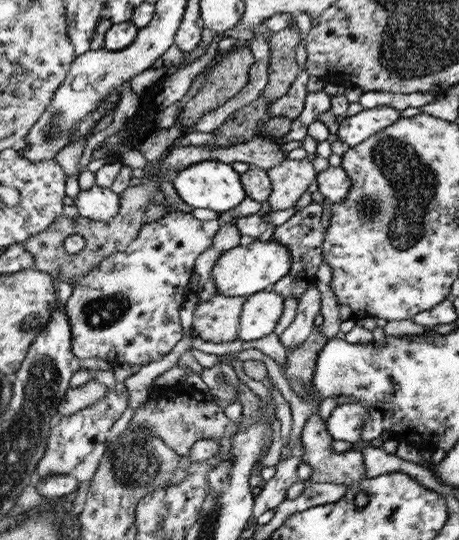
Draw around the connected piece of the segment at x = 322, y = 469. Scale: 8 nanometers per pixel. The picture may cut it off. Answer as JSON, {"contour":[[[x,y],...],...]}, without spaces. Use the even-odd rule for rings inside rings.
{"contour":[[[316,410],[304,425],[302,434],[302,445],[304,445],[304,456],[302,462],[313,467],[314,472],[310,475],[311,482],[333,482],[334,484],[345,484],[347,488],[352,489],[364,479],[364,457],[358,446],[350,451],[337,453],[331,447],[332,436],[327,432],[326,423],[319,416],[320,410]]]}

